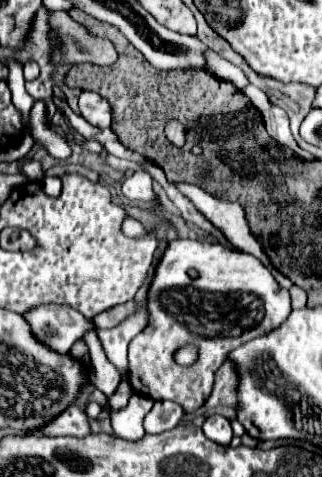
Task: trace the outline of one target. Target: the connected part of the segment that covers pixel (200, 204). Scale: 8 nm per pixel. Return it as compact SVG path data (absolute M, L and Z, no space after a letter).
M177 182L175 184L177 190L189 198L193 202L193 206L217 228L221 230L221 234L241 252L247 252L255 258L259 258L271 272L273 276L279 280L279 284L283 288L291 288L291 280L285 278L281 272L273 270L273 266L269 264L265 252L261 250L261 244L251 236L251 230L245 222L245 214L243 214L243 208L241 204L237 202L223 202L223 200L217 200L215 196L207 194L205 190L201 190L199 186L195 184L187 184L187 182Z

